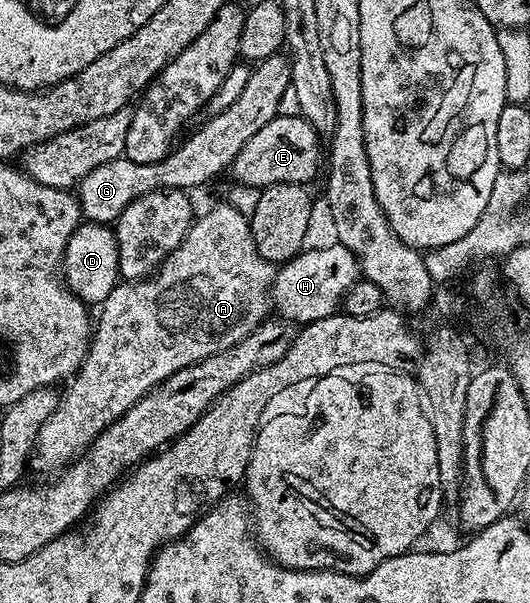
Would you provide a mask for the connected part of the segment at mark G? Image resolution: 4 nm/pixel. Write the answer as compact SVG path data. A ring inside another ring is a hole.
M278 53L260 60L254 66L257 68L246 77L245 84L242 85L241 92L234 97L233 103L227 104L218 115L211 116L182 147L180 144L170 151L167 158L160 159L157 163L136 163L122 157L115 161L107 161L107 165L99 165L99 169L93 169L91 173L87 173L87 177L83 177L75 188L77 202L81 204L82 216L90 223L113 225L123 213L123 209L127 209L127 205L131 205L131 201L135 201L140 195L146 195L163 187L182 189L201 187L204 183L211 182L224 167L225 170L230 168L239 149L243 149L243 145L247 145L247 141L251 141L251 137L255 137L255 133L259 133L259 129L263 129L263 125L267 125L267 121L271 121L282 110L281 102L287 99L291 91L289 60L290 56L285 53Z

